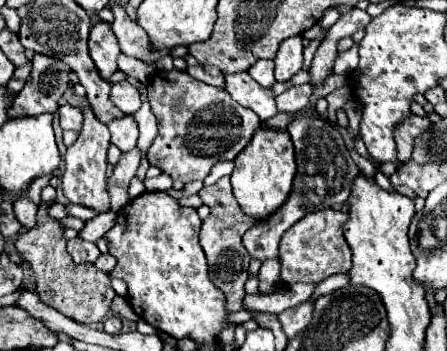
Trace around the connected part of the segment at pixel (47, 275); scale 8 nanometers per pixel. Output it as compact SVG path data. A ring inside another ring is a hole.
M41 202L39 212L37 212L37 224L35 228L23 232L17 238L17 252L23 256L23 260L29 262L35 282L37 282L37 294L39 298L59 310L61 314L73 318L75 322L99 322L111 312L111 302L117 296L115 290L111 288L111 278L109 274L103 274L101 270L95 270L93 264L75 264L73 258L65 250L65 236L63 236L63 226L59 220L51 218L47 214L47 208L53 204L51 202Z

